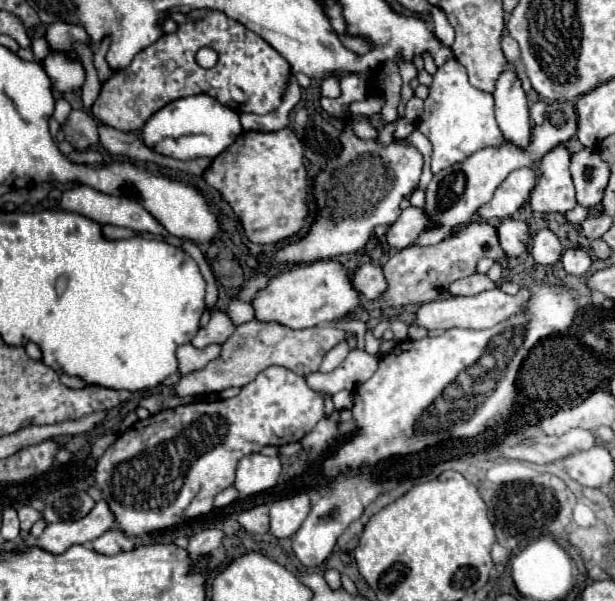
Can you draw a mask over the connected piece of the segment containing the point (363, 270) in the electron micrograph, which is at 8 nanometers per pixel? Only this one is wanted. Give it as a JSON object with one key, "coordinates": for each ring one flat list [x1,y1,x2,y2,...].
{"coordinates":[[360,263,350,273,350,279,354,289,366,299,376,299,386,291,386,279,382,275,382,269,372,263]]}

